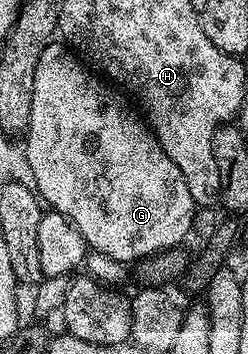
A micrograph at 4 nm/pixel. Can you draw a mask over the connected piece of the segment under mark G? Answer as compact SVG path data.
M52 41L45 49L45 53L41 53L41 61L37 61L37 73L33 77L33 113L25 132L25 138L27 138L25 150L29 169L33 169L35 178L33 187L38 198L50 210L60 211L65 217L69 217L77 225L77 229L81 229L81 237L85 237L88 248L92 252L100 251L101 254L108 255L109 258L116 259L119 263L132 262L131 264L134 264L140 259L147 258L148 255L155 255L159 251L166 250L168 247L180 246L184 242L182 239L187 234L189 236L192 234L197 210L193 197L189 197L189 185L185 185L185 177L181 177L181 169L177 165L173 165L173 161L169 161L169 153L165 153L163 146L156 141L155 132L144 122L140 112L134 106L131 108L122 99L124 96L114 86L104 82L98 74L90 75L75 58L77 55L74 50L68 49L62 42Z

